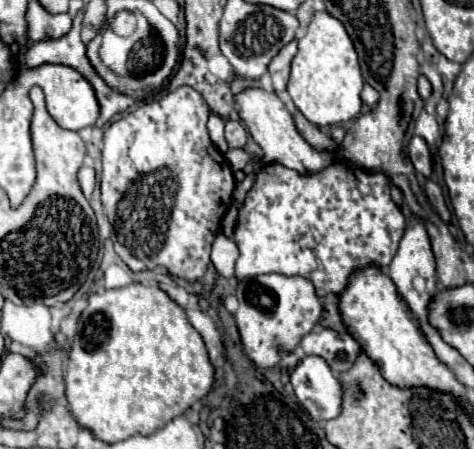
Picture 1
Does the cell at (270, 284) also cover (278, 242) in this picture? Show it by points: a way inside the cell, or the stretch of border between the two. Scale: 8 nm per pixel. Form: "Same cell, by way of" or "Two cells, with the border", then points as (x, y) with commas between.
Two cells, with the border (236, 281), (271, 273), (301, 276), (313, 283), (315, 293), (321, 301)

